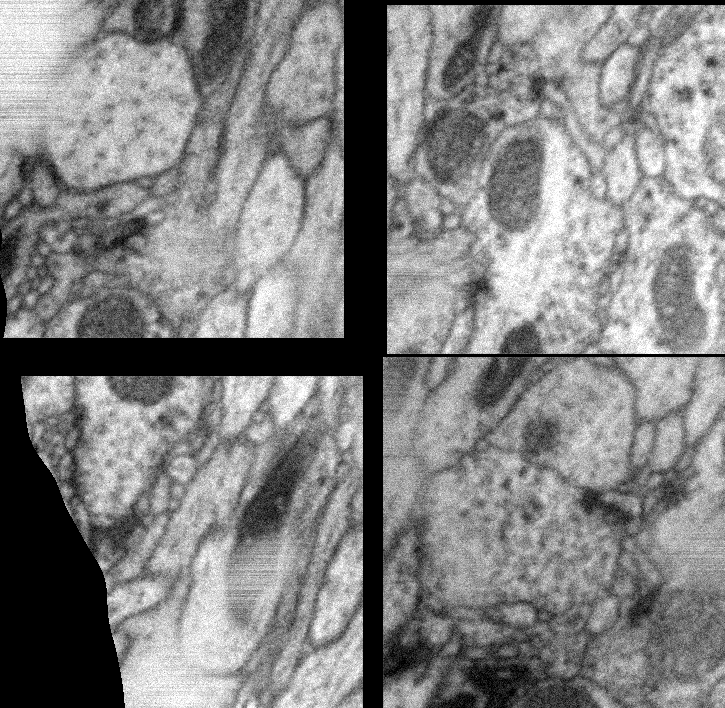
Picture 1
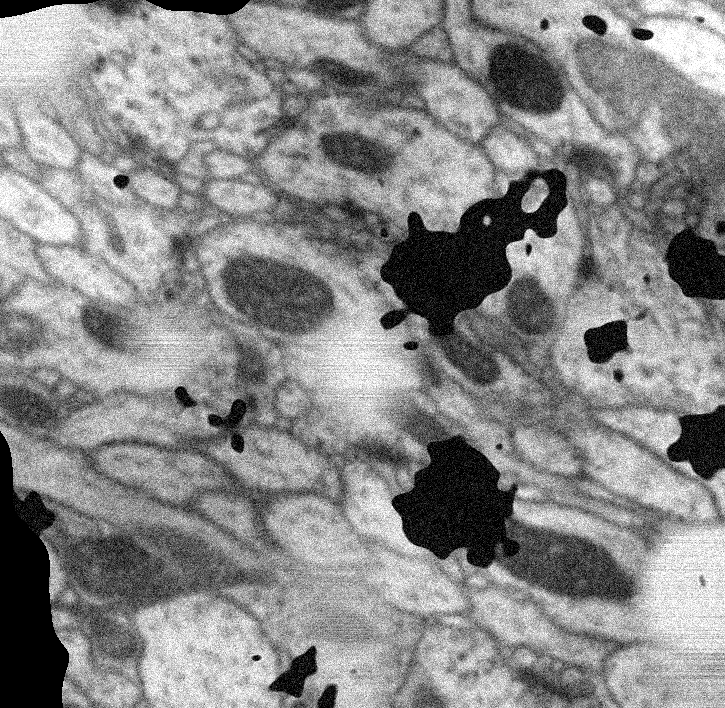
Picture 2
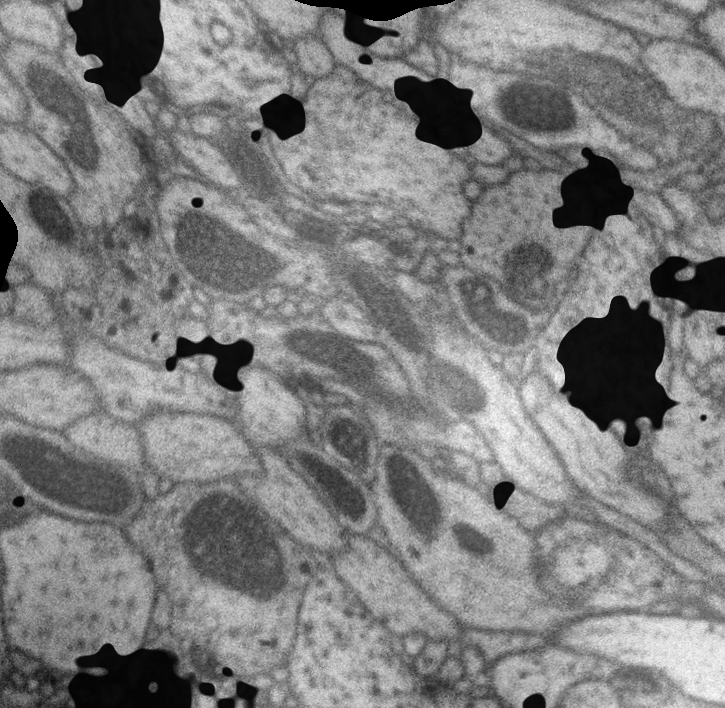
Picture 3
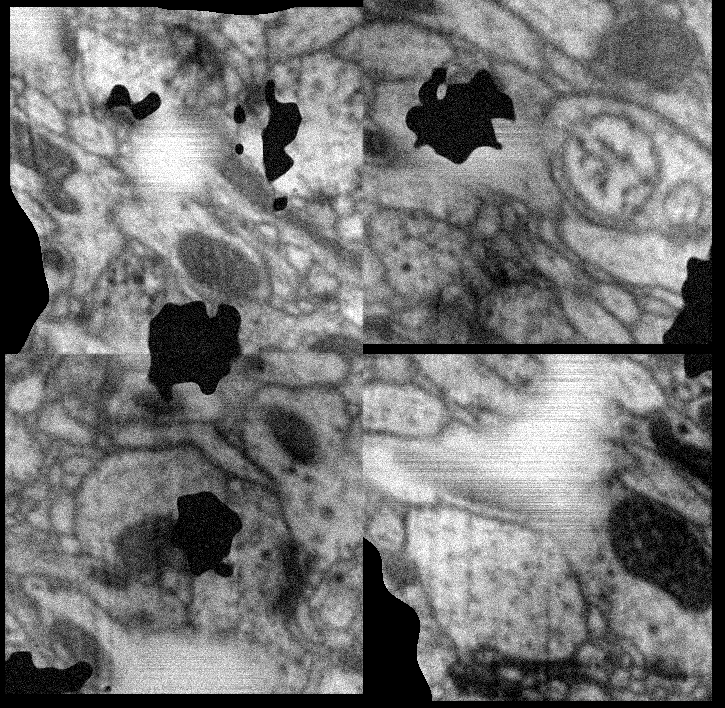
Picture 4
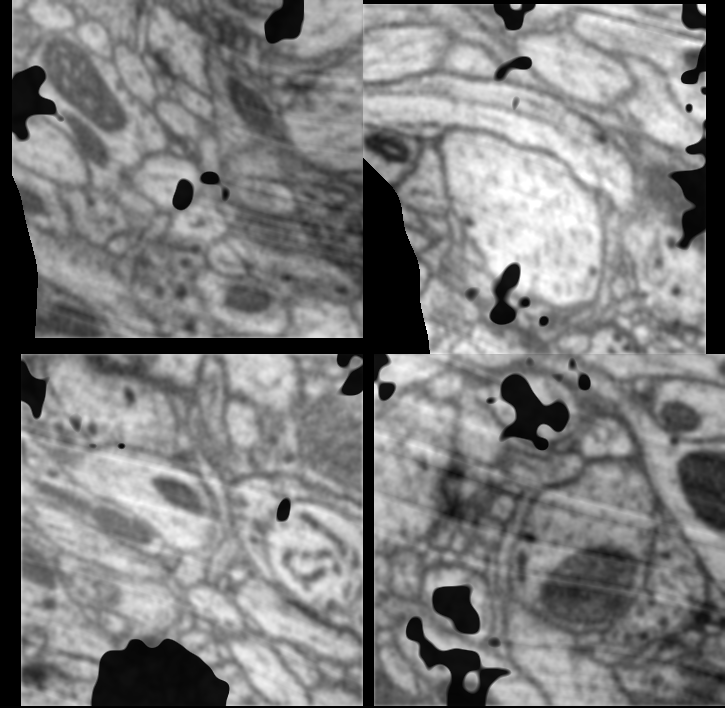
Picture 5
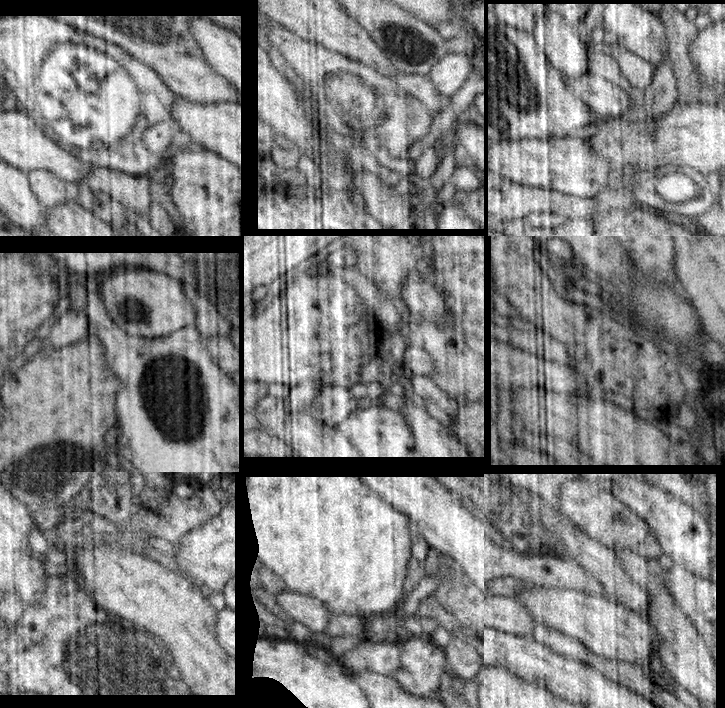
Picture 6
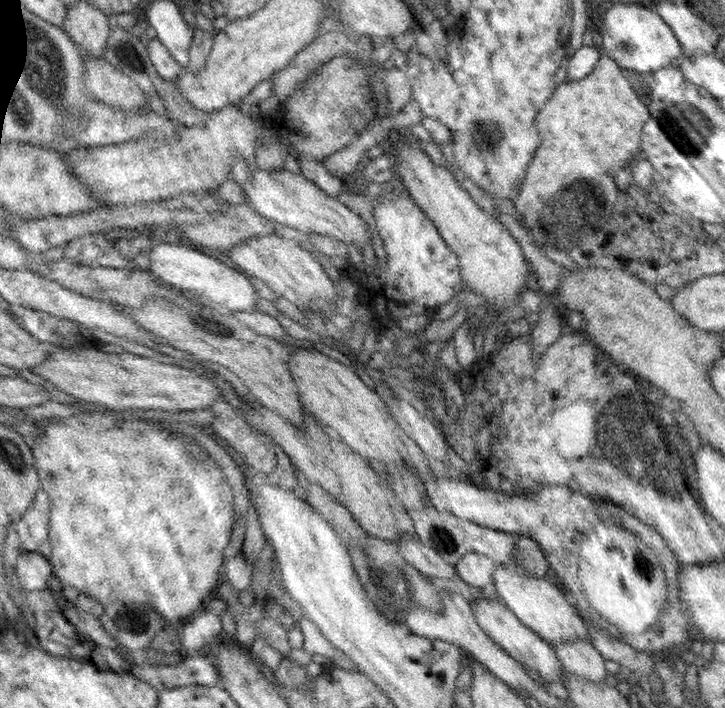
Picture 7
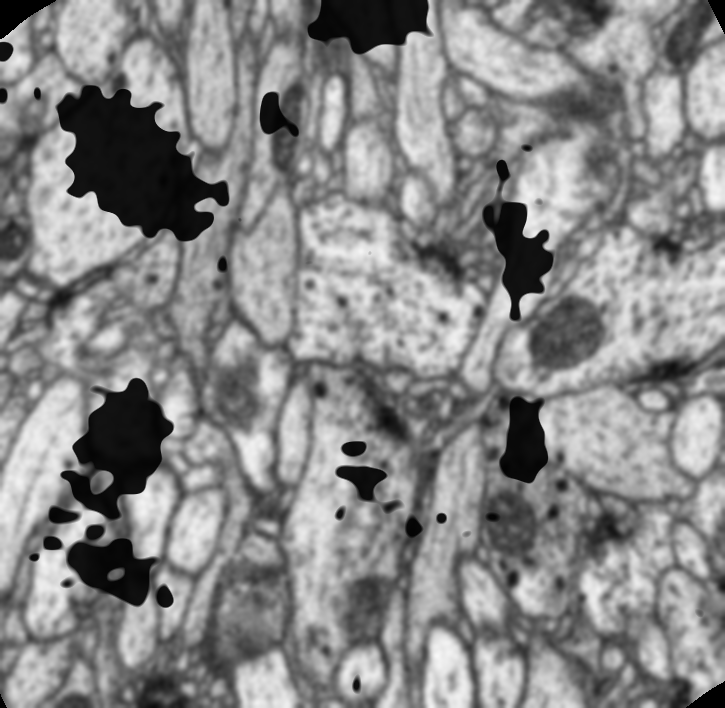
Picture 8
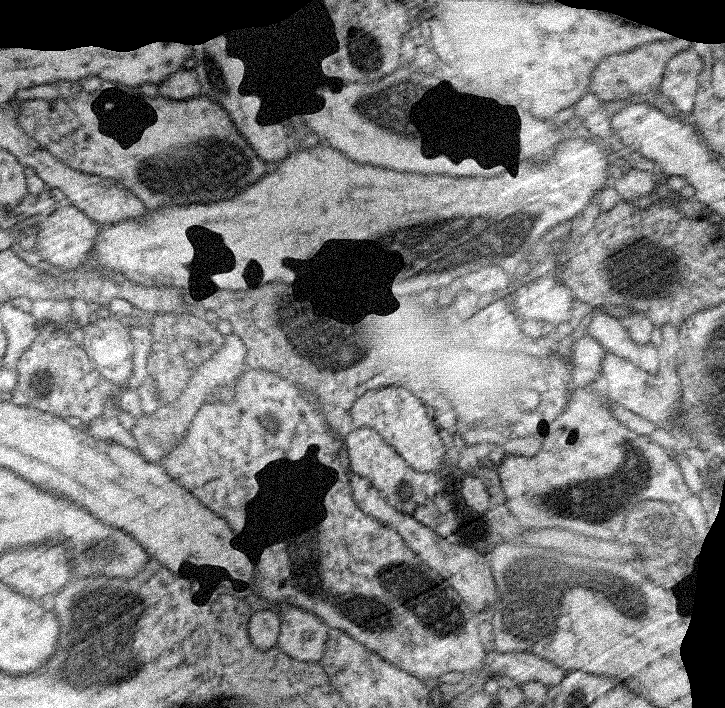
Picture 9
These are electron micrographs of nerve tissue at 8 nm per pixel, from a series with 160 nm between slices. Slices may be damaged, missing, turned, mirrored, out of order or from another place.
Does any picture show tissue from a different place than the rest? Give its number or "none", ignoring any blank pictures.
9

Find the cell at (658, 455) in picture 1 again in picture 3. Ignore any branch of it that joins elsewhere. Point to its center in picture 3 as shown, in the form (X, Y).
(485, 146)

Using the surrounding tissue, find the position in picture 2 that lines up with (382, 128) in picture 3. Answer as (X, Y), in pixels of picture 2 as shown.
(385, 129)

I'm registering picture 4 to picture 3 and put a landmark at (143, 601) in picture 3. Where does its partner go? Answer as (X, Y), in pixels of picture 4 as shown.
(579, 599)

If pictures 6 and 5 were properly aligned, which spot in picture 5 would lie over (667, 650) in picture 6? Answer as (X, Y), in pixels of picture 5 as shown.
(612, 72)

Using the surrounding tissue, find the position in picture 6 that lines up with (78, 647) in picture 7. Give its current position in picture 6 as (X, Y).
(273, 628)

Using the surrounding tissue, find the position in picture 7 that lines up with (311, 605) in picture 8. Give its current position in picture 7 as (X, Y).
(623, 503)

